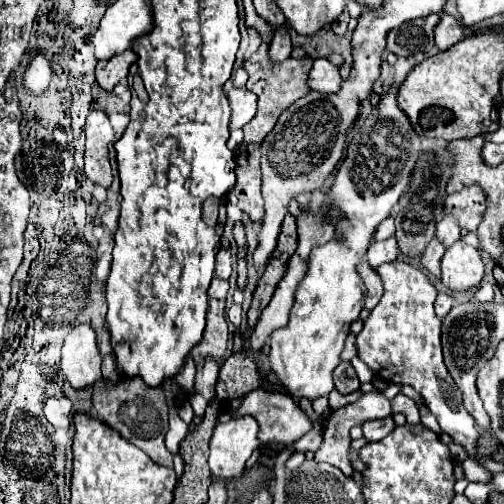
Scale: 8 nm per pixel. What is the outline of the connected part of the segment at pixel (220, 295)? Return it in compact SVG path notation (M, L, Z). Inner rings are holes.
M213 279L211 281L211 287L209 287L209 297L215 297L215 299L221 299L225 301L227 297L227 289L229 289L229 283L227 281L221 281L221 279Z

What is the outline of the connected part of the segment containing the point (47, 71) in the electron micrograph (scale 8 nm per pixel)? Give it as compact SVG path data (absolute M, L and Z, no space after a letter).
M41 53L31 61L31 65L29 65L29 69L27 69L25 77L23 77L23 83L31 93L39 95L39 93L43 93L47 89L49 79L51 79L51 63Z

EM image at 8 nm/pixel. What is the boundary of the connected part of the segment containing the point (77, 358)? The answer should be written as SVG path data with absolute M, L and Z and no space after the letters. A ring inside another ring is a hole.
M91 323L73 327L63 343L61 369L75 389L83 389L99 381L101 375L101 353L97 349L97 337Z

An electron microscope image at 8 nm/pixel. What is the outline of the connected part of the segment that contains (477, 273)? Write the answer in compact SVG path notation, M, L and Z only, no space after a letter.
M455 241L441 259L441 281L457 291L473 289L483 279L483 261L475 247Z

